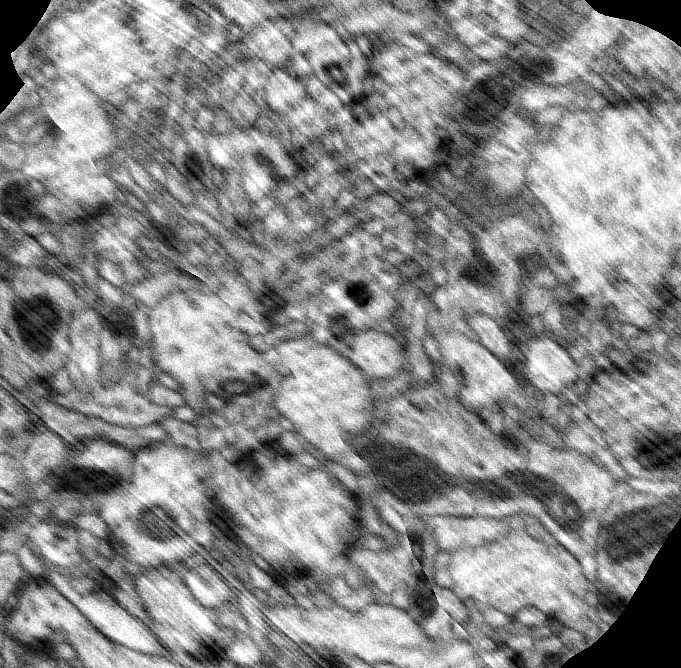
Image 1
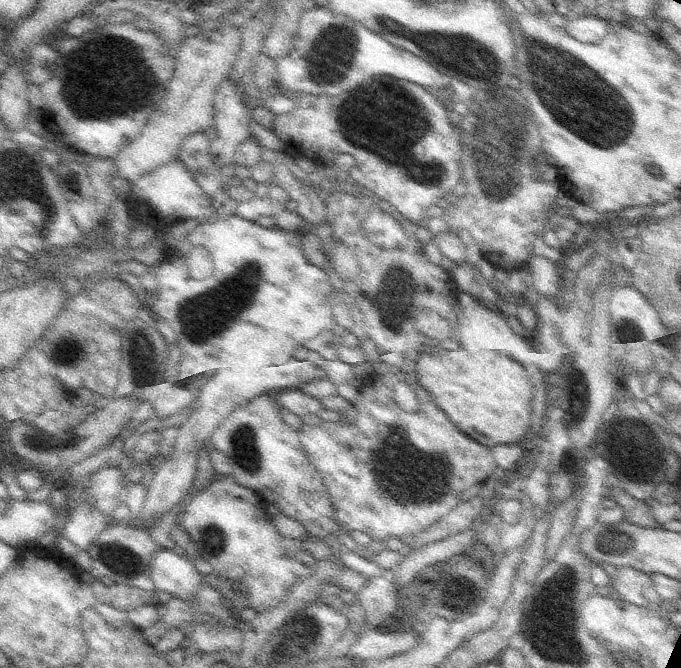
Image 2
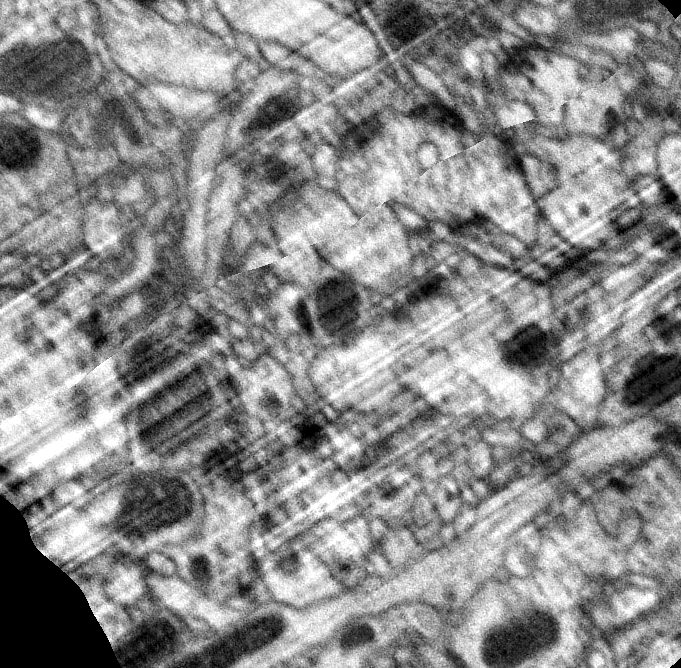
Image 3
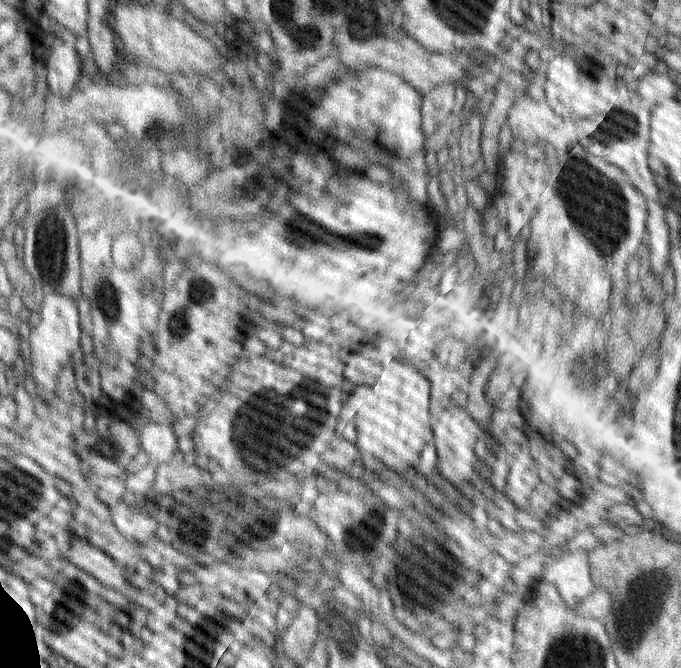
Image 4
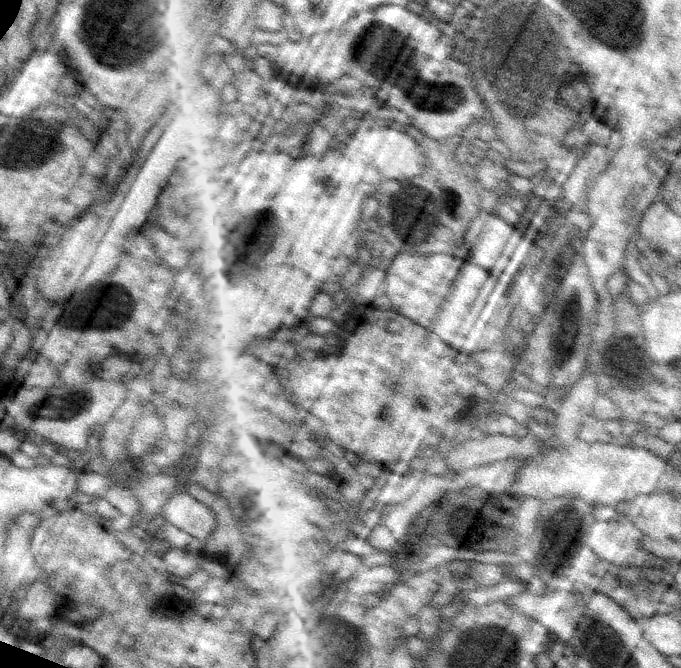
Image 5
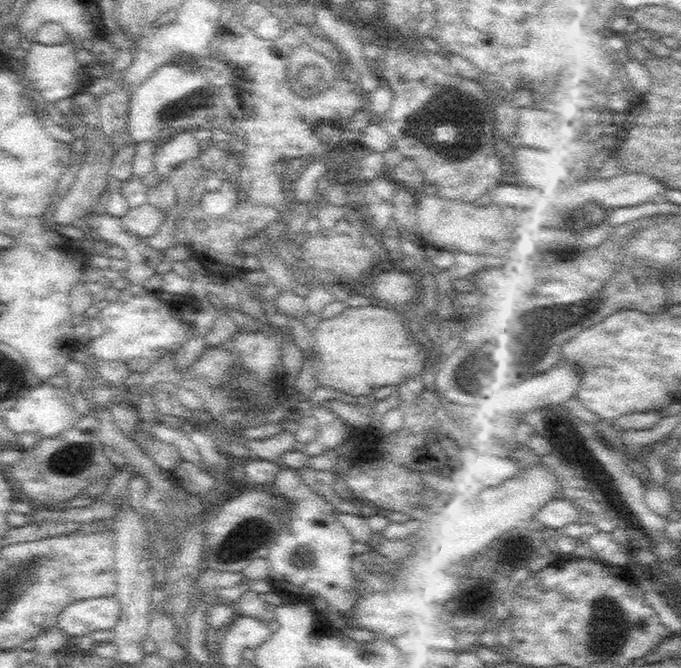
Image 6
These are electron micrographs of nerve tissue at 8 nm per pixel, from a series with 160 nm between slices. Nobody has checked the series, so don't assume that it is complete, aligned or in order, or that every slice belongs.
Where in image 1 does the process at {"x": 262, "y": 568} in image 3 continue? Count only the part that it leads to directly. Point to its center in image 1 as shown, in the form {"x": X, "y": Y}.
{"x": 319, "y": 50}

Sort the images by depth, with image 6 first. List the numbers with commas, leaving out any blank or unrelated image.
6, 1, 3, 5, 2, 4

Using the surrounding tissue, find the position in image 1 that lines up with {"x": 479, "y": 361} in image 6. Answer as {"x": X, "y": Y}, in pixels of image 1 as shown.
{"x": 379, "y": 450}

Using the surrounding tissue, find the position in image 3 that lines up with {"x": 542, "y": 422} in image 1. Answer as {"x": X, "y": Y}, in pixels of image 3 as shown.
{"x": 124, "y": 201}

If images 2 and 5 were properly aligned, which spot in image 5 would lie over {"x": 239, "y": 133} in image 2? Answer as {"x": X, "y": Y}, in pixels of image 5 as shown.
{"x": 250, "y": 67}

